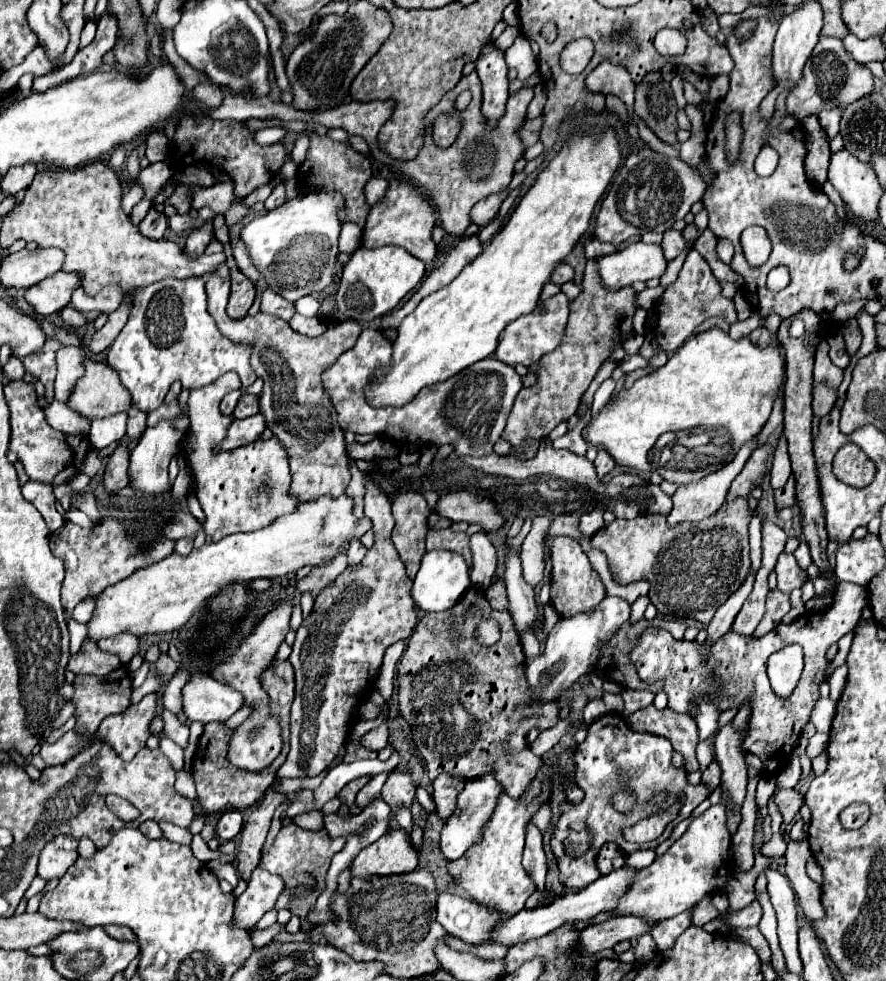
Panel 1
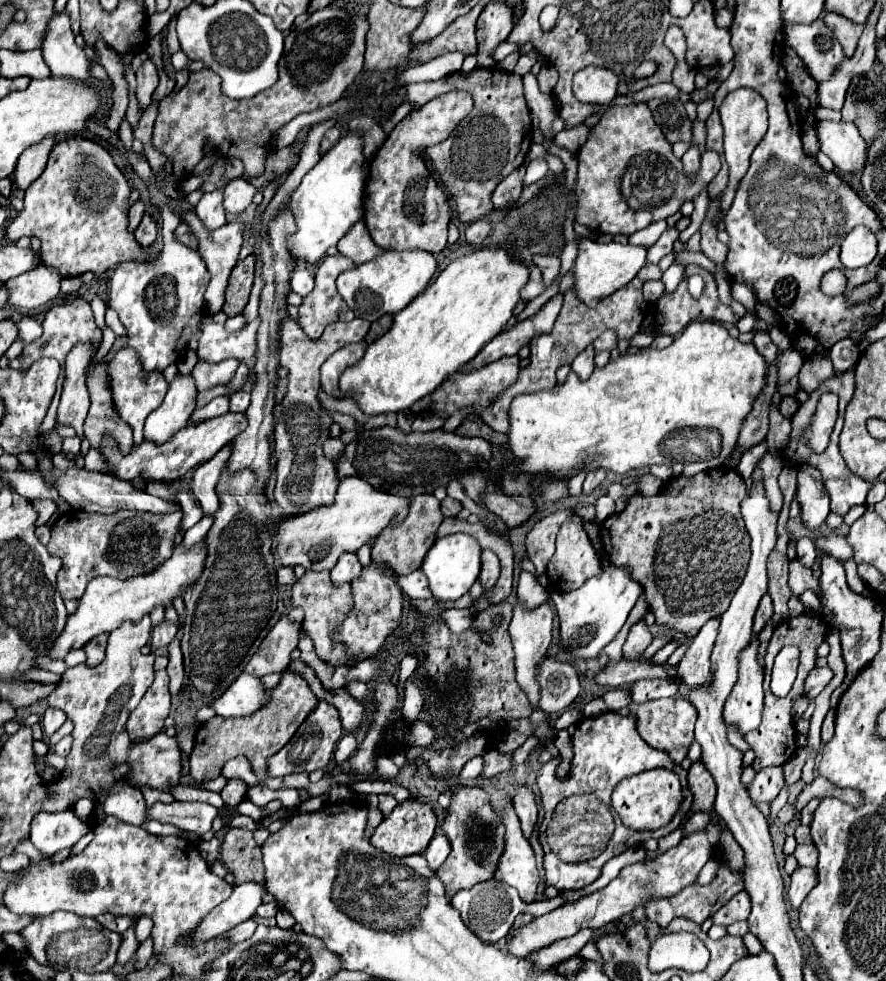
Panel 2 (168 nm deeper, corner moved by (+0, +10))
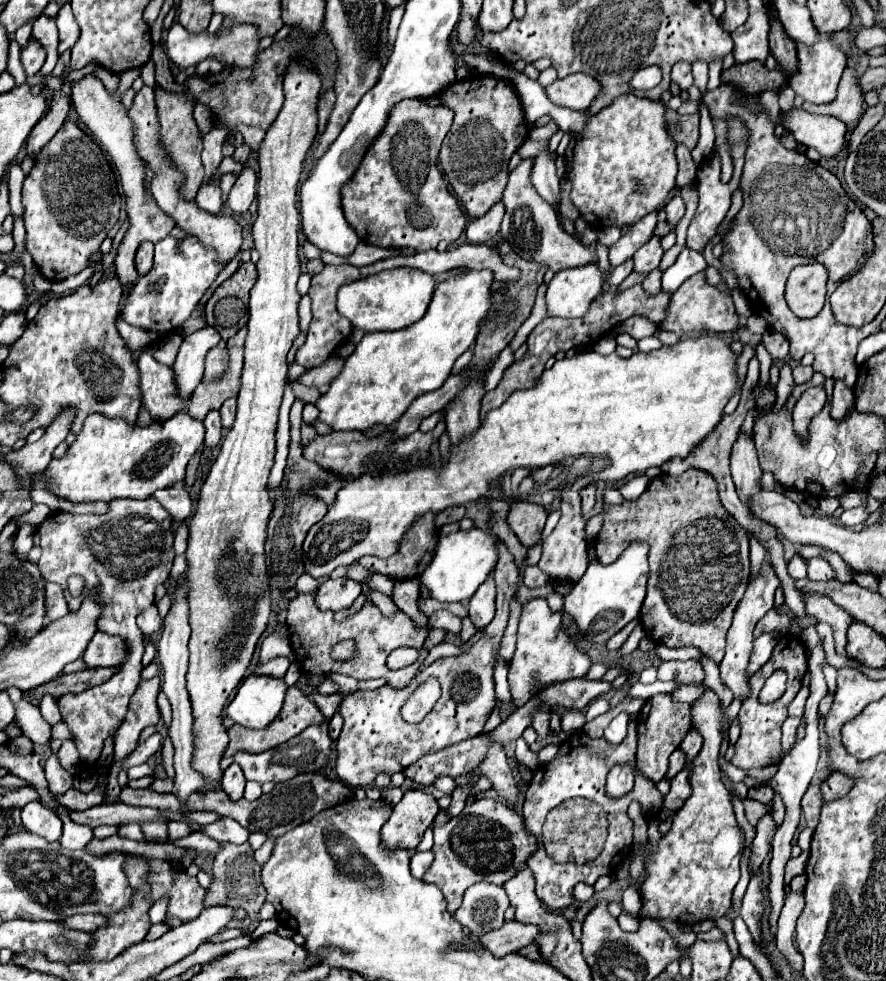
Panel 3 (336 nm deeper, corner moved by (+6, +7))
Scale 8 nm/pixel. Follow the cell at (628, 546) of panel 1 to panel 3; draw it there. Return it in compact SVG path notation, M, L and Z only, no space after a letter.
M696 468L680 476L660 474L656 476L656 480L648 484L648 488L638 500L632 500L632 502L626 500L618 506L604 504L602 514L604 514L604 522L594 540L594 548L600 564L614 562L632 540L648 542L650 546L648 594L640 612L640 620L648 638L662 642L670 648L694 646L702 650L702 654L706 654L708 658L720 664L720 660L724 658L726 632L732 624L736 604L742 600L750 578L750 558L748 558L750 540L744 528L722 506L716 490L716 480L708 472L696 470Z

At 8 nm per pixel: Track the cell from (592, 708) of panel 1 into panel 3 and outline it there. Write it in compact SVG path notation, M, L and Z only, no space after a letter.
M596 698L586 710L584 710L584 718L586 718L586 722L590 722L590 720L594 720L596 716L600 716L600 714L604 714L604 712L608 712L610 710L610 700L606 700L606 698Z

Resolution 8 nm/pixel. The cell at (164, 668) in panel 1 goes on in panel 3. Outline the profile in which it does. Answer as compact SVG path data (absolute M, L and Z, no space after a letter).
M154 604L148 606L148 608L144 608L138 614L138 628L142 630L144 636L154 636L154 632L160 632L162 618L158 616L158 608Z

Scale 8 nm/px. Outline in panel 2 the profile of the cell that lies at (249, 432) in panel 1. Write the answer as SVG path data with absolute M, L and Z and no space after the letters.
M224 413L220 417L202 421L200 425L186 425L186 429L182 429L182 433L176 433L166 445L150 445L146 439L142 445L138 445L138 449L132 449L128 455L120 455L116 451L114 441L104 441L104 455L108 459L108 465L114 469L114 473L120 479L134 479L134 477L142 477L146 479L156 479L156 481L170 481L170 479L180 479L186 471L194 469L196 465L212 459L226 443L230 443L236 435L240 435L248 425L246 413Z

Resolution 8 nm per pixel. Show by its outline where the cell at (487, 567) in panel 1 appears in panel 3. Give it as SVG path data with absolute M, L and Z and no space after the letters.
M490 576L478 590L476 590L476 596L472 596L470 600L470 620L474 622L476 628L484 628L492 622L494 614L496 614L496 606L494 606L494 596L496 596L496 590L494 590L494 578Z

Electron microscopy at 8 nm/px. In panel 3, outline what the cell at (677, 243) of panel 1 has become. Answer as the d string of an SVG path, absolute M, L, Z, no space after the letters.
M652 236L644 246L640 246L634 254L634 270L640 274L648 274L654 268L658 268L660 260L662 260L662 248L660 248L660 238Z

